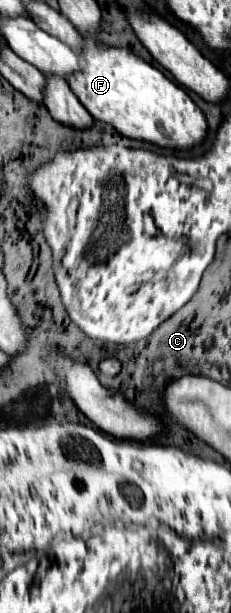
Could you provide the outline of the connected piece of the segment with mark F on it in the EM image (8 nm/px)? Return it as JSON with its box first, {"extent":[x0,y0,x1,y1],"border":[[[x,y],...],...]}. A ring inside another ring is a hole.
{"extent":[70,39,208,149],"border":[[[86,39],[84,49],[80,51],[78,57],[80,57],[80,63],[82,63],[82,71],[78,71],[76,75],[70,77],[70,89],[80,99],[80,103],[86,107],[86,111],[90,111],[90,115],[94,119],[110,125],[118,135],[134,139],[134,141],[144,141],[144,143],[150,143],[150,145],[158,145],[162,149],[174,149],[174,147],[192,149],[192,147],[196,147],[204,141],[208,123],[206,123],[204,113],[188,97],[188,93],[180,85],[176,85],[174,81],[164,77],[150,63],[146,63],[144,59],[134,55],[130,49],[110,47],[110,45],[104,45],[104,43],[98,45],[96,41]]]}

